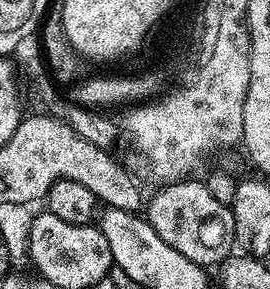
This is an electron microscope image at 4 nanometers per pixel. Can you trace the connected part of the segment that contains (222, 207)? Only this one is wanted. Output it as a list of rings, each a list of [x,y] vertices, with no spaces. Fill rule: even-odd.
[[[187,178],[183,181],[174,181],[164,185],[161,192],[157,193],[145,208],[145,218],[151,227],[159,234],[173,250],[183,254],[191,262],[204,268],[220,265],[232,253],[236,240],[234,238],[234,214],[230,205],[216,201],[211,192],[207,190],[204,181]]]

